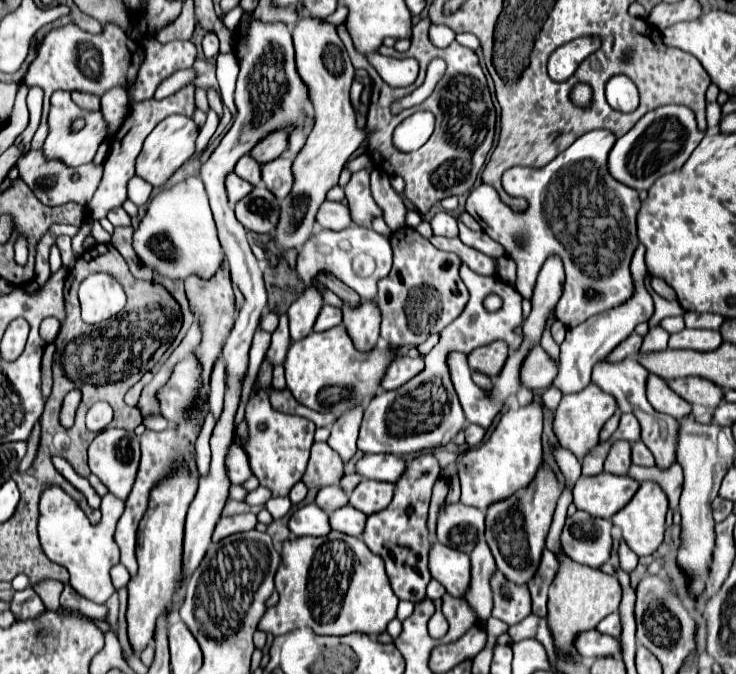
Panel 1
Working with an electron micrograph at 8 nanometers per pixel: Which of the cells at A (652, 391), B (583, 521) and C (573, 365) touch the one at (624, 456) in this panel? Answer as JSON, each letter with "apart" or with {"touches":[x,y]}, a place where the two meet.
{"A":"apart","B":"apart","C":"apart"}

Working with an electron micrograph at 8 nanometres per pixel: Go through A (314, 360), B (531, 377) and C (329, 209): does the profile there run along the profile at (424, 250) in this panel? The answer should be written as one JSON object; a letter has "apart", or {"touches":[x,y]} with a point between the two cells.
{"A":{"touches":[392,344]},"B":"apart","C":"apart"}

